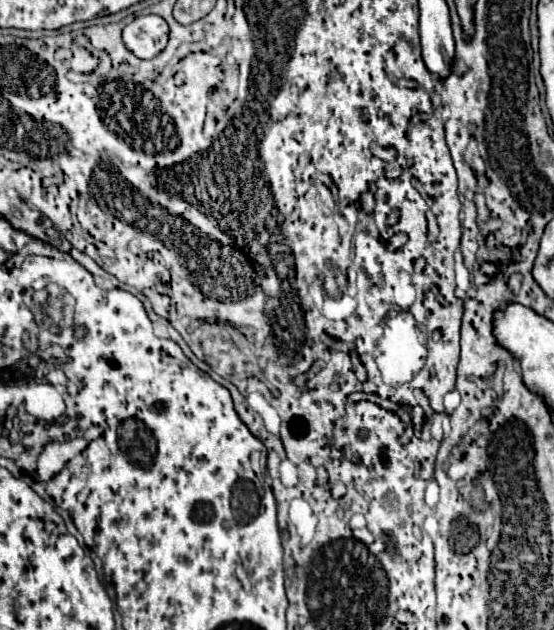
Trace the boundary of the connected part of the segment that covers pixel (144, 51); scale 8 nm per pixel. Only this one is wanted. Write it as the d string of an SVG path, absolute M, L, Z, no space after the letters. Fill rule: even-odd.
M137 16L123 28L123 44L141 60L151 60L165 50L169 42L169 26L161 16Z

